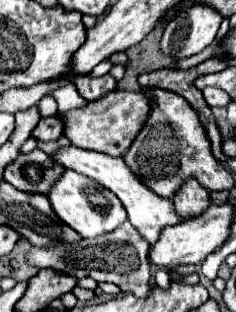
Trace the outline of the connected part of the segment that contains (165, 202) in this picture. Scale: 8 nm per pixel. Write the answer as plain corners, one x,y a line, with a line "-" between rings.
75,145
61,147
61,149
57,149
51,157
53,157
55,163
63,165
65,169
73,169
73,171
77,171
79,175
85,175
85,177
97,181
99,185
107,187
111,193
115,193
115,195
119,197
119,201
123,203
123,207
127,209
127,215
129,215
131,225
149,241
151,247
157,243
161,231
163,231
167,225
177,225
177,223
183,221
183,217
179,217
179,215
173,211
173,201
171,201
171,199
161,199
161,197
153,195
153,193
129,171
129,167
125,165
123,157
111,157
111,155
105,155
105,153
79,149
79,147
75,147

